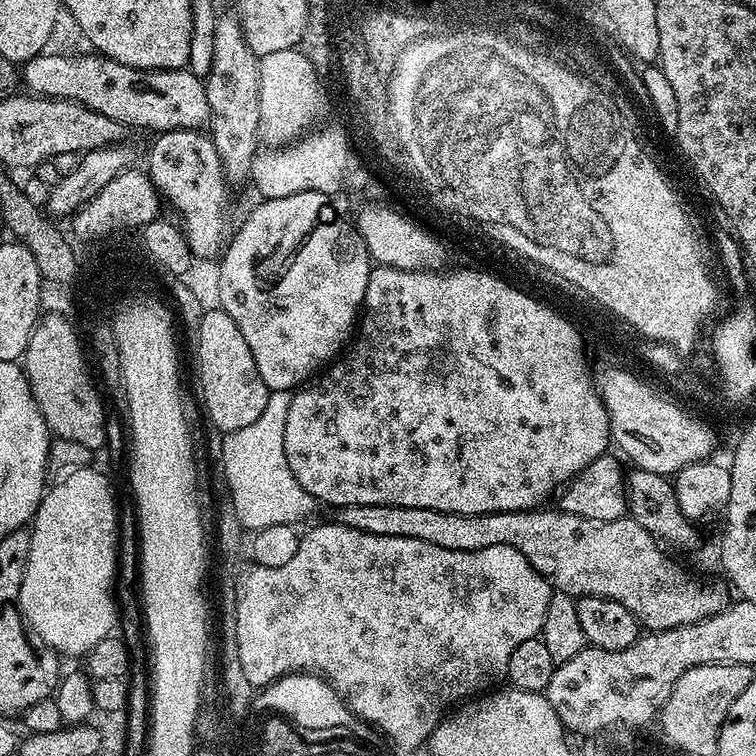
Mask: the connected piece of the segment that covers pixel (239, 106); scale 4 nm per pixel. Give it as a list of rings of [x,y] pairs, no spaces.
[[[221,15],[216,21],[214,66],[204,86],[210,102],[210,135],[224,163],[229,181],[247,181],[251,160],[261,147],[260,138],[260,61],[244,37],[244,25],[235,15]]]

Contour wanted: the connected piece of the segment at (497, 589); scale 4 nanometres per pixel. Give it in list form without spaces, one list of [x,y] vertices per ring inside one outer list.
[[[339,522],[320,524],[308,533],[304,532],[294,558],[282,566],[270,569],[269,566],[253,562],[248,566],[239,569],[236,588],[239,657],[243,673],[250,683],[265,686],[288,673],[315,674],[331,684],[357,721],[371,726],[377,733],[385,732],[394,743],[404,748],[416,748],[420,743],[423,745],[449,709],[491,689],[495,680],[505,679],[510,654],[514,654],[522,642],[540,636],[546,606],[550,606],[554,591],[547,578],[538,574],[538,570],[534,570],[534,566],[530,566],[530,562],[526,562],[526,558],[522,558],[522,554],[510,546],[486,546],[486,550],[446,550],[442,546],[430,546],[430,542],[418,542],[418,538],[386,538],[386,534],[366,534]]]

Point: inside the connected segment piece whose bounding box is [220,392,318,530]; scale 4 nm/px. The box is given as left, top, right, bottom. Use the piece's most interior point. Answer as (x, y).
(264, 492)

